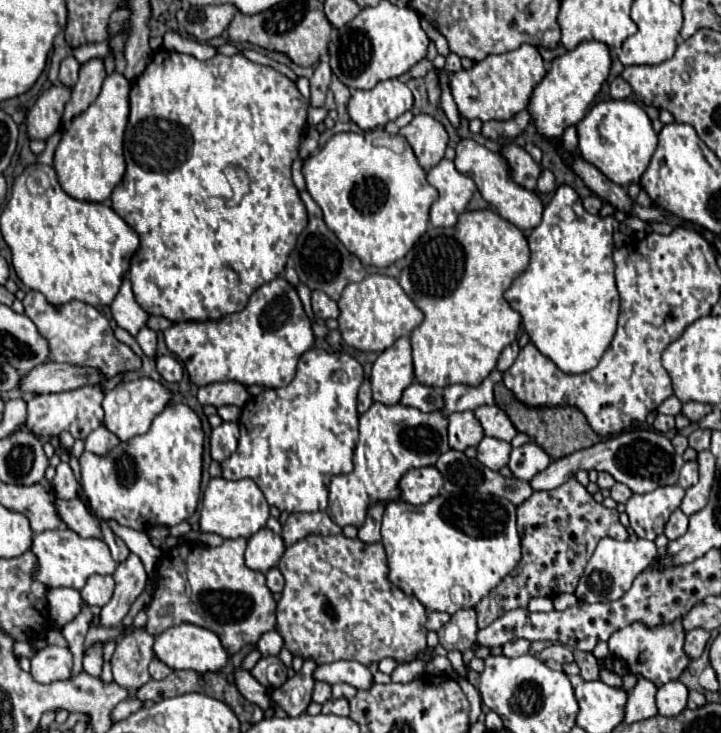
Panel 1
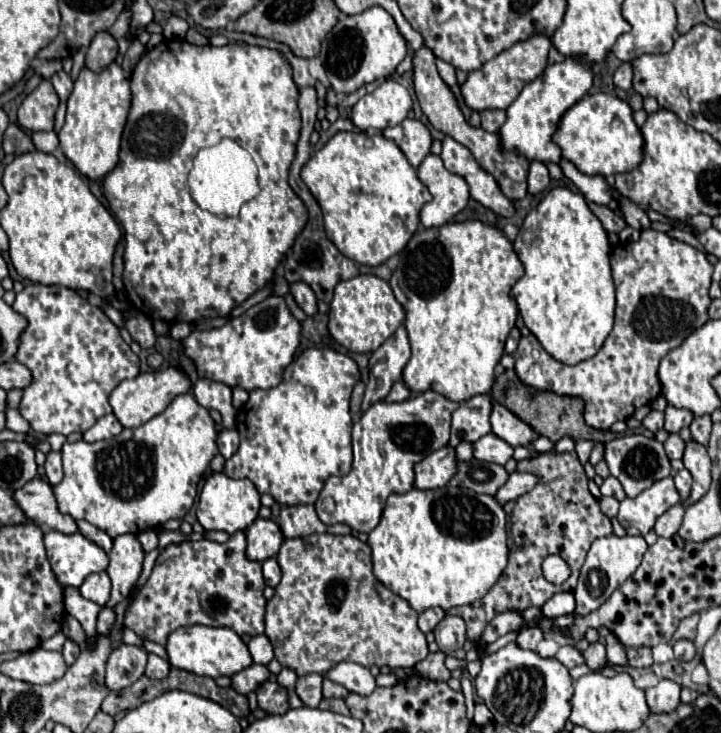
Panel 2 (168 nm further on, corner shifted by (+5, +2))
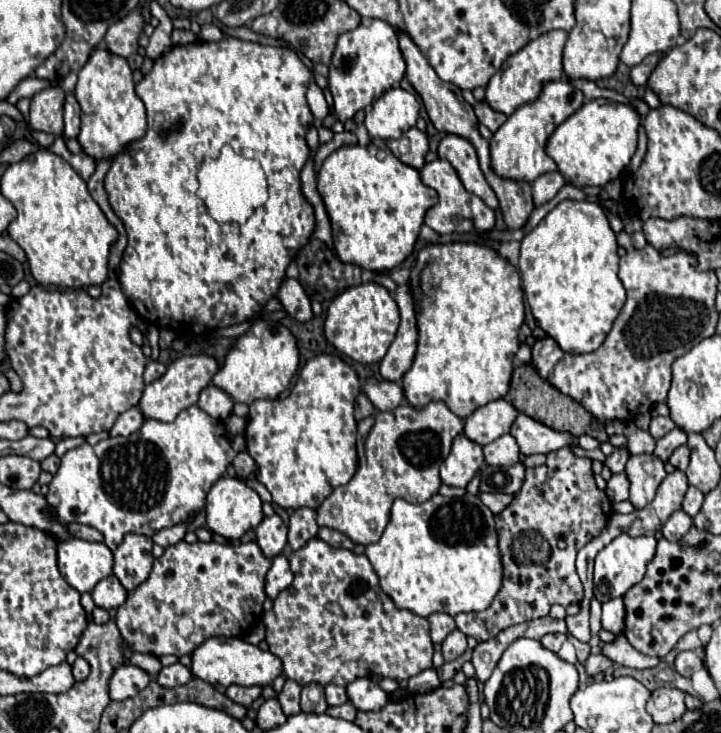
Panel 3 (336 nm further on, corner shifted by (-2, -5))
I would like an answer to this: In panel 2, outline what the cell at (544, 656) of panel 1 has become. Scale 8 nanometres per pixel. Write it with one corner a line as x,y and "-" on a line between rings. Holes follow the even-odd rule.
563,646
563,648
555,654
555,658
557,658
561,664
565,664
567,668
575,668
575,666
579,666
579,664
585,662
583,654
581,654
575,646

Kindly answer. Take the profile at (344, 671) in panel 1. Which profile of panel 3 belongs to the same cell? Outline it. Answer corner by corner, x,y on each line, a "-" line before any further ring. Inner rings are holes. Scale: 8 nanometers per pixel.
362,677
348,683
346,693
352,705
362,711
378,711
384,703
388,703
388,695
380,689
378,679
374,677

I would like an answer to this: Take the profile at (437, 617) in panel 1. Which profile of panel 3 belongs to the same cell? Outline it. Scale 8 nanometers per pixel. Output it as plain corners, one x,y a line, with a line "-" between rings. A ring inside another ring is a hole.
432,613
428,617
428,623
430,623
430,637
432,637
432,643
442,643
444,637
456,629
456,623
454,623
454,617
450,617
448,613

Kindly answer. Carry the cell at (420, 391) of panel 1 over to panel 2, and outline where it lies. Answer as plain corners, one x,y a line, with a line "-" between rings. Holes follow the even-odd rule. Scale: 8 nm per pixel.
395,382
391,392
383,398
385,402
401,402
401,400
407,400
411,396
411,392
407,390
407,386
403,382

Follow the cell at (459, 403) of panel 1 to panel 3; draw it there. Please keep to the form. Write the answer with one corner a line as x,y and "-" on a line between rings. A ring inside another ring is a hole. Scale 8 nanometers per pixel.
432,401
420,409
404,403
392,411
378,411
374,427
365,439
364,457
358,462
356,475
324,499
318,509
318,525
342,531
360,545
376,543
390,521
394,499
402,497
410,503
424,503
438,493
442,485
438,467
460,433
462,419
444,401

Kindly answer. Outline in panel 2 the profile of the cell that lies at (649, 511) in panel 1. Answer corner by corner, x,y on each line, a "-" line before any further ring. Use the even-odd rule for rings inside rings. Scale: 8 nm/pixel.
667,476
663,480
657,480
651,488
643,490
637,498
625,498
621,502
617,518
627,534
645,536
655,526
655,520
679,502
681,498
673,484
673,476

